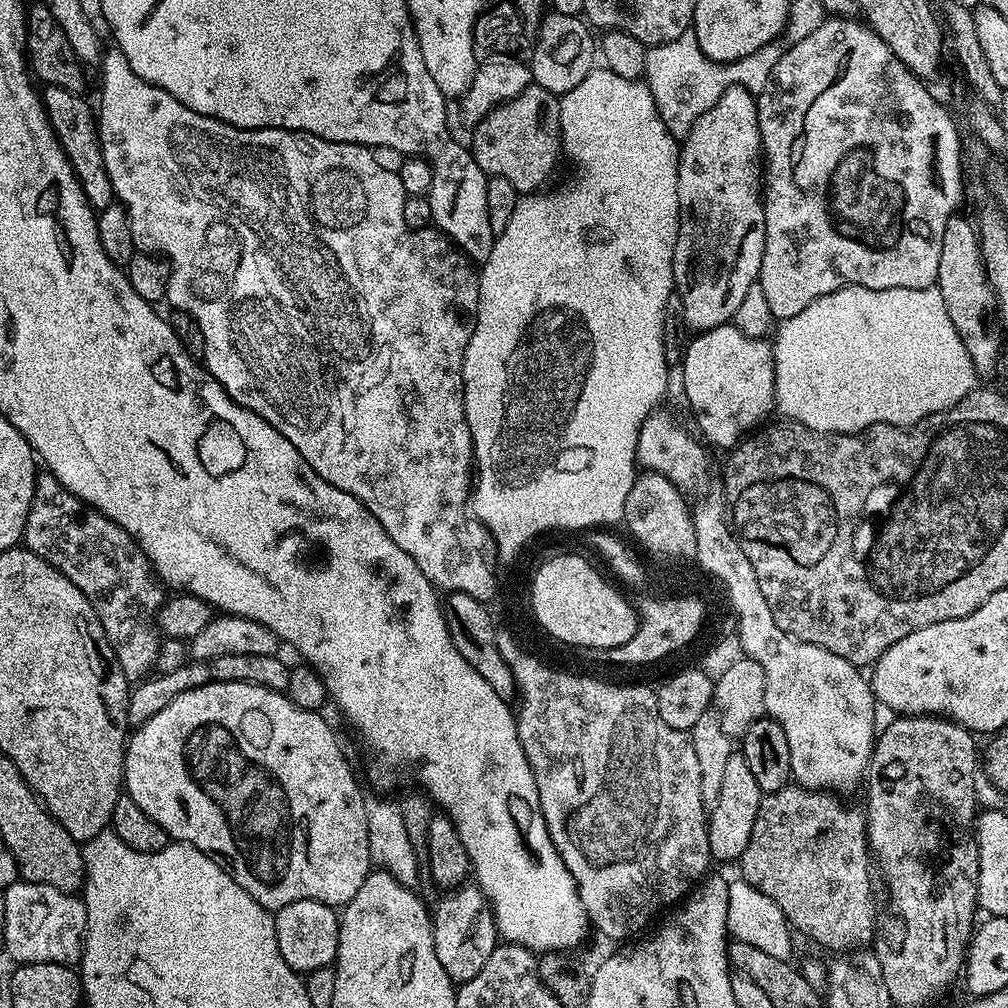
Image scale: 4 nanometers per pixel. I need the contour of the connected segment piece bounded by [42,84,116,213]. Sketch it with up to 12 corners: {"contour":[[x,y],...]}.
{"contour":[[47,85],[50,126],[97,213],[114,204],[98,116],[85,97]]}

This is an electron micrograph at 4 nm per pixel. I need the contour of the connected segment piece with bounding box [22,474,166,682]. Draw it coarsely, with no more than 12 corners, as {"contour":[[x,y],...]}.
{"contour":[[40,474],[22,544],[82,590],[128,681],[166,588],[135,538]]}

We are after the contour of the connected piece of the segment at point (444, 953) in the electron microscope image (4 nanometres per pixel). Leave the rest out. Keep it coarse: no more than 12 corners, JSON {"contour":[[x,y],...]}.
{"contour":[[465,882],[430,912],[434,954],[453,985],[498,943],[488,899]]}

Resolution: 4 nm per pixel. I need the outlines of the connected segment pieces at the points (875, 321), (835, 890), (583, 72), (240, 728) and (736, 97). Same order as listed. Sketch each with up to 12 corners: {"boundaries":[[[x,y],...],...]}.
{"boundaries":[[[940,289],[826,294],[779,321],[780,416],[916,424],[978,373]],[[795,782],[760,801],[742,879],[840,952],[878,919],[866,816]],[[547,13],[528,64],[533,83],[557,96],[596,64],[581,17]],[[191,688],[126,795],[263,908],[343,909],[374,868],[331,726]],[[757,97],[680,144],[681,321],[729,323],[765,250]]]}

